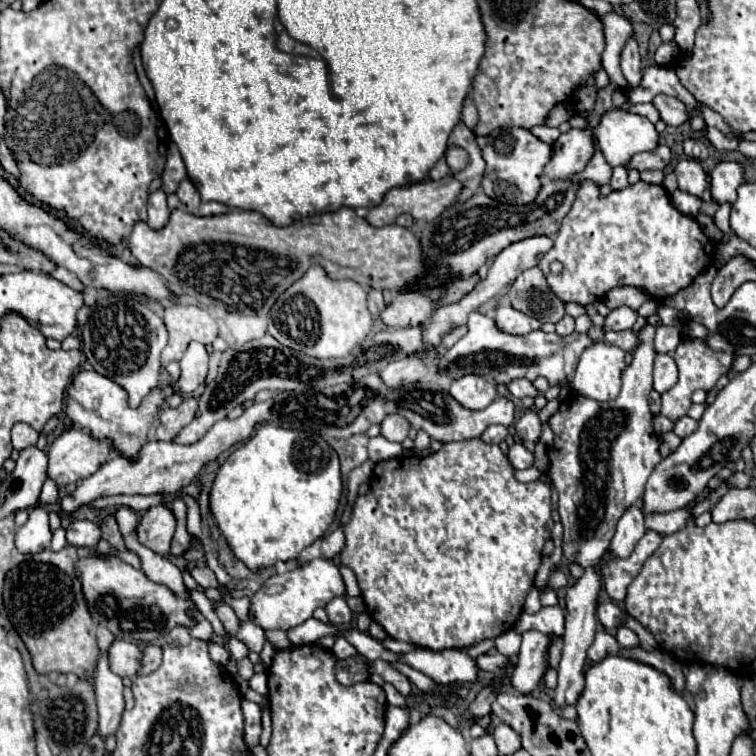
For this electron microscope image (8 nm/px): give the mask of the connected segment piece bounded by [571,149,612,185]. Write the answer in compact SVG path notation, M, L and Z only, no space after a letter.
M596 149L594 157L592 157L590 163L586 165L586 169L573 175L571 181L572 183L579 183L585 179L592 179L592 181L596 181L598 185L606 185L606 183L610 181L610 175L612 175L612 167L610 167L608 161L602 157L600 149Z

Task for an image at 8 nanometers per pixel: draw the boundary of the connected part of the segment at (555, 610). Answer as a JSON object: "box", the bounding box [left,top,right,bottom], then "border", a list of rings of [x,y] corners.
{"box":[514,607,564,633],"border":[[[542,607],[538,613],[522,613],[514,631],[524,633],[524,631],[540,631],[540,633],[564,633],[564,611],[562,607]]]}

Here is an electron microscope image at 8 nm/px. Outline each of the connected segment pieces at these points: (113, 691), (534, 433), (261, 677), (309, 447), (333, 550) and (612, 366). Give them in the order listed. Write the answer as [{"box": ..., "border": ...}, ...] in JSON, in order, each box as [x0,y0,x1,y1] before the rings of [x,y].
[{"box":[96,651,124,739],"border":[[[108,651],[102,653],[98,667],[96,667],[96,701],[98,701],[98,715],[100,715],[100,727],[98,733],[102,739],[116,733],[120,725],[120,717],[124,713],[124,697],[122,697],[122,677],[110,671],[108,663]]]},{"box":[514,411,542,443],"border":[[[528,411],[528,413],[522,415],[520,421],[514,425],[514,435],[520,437],[522,441],[528,439],[528,441],[538,443],[540,433],[542,433],[542,423],[540,423],[536,411]]]},{"box":[249,673,268,696],"border":[[[255,673],[249,680],[250,688],[265,696],[268,694],[268,677],[263,673]]]},{"box":[210,423,342,571],"border":[[[262,423],[256,435],[220,467],[210,509],[232,553],[248,569],[262,571],[276,561],[296,561],[302,549],[322,539],[342,499],[342,475],[334,449],[318,433]]]},{"box":[320,527,344,557],"border":[[[338,527],[334,533],[326,535],[320,543],[320,549],[322,549],[322,557],[336,557],[340,551],[342,551],[342,545],[344,545],[344,533],[342,533],[342,527]]]},{"box":[572,341,624,401],"border":[[[598,341],[582,353],[572,379],[574,389],[596,401],[610,401],[620,393],[624,367],[622,349]]]}]

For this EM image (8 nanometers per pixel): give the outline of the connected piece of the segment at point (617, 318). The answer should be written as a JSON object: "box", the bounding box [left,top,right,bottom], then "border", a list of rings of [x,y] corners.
{"box":[604,307,636,333],"border":[[[618,307],[614,311],[610,311],[610,315],[604,321],[604,333],[606,331],[624,331],[624,329],[632,329],[634,321],[636,321],[636,311],[630,307]]]}

